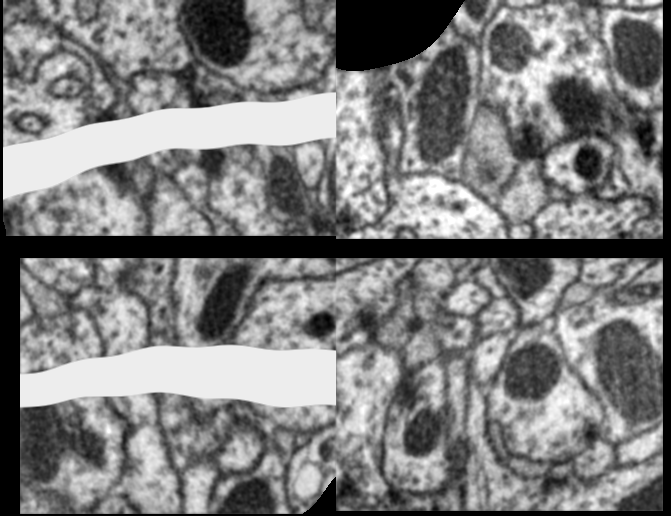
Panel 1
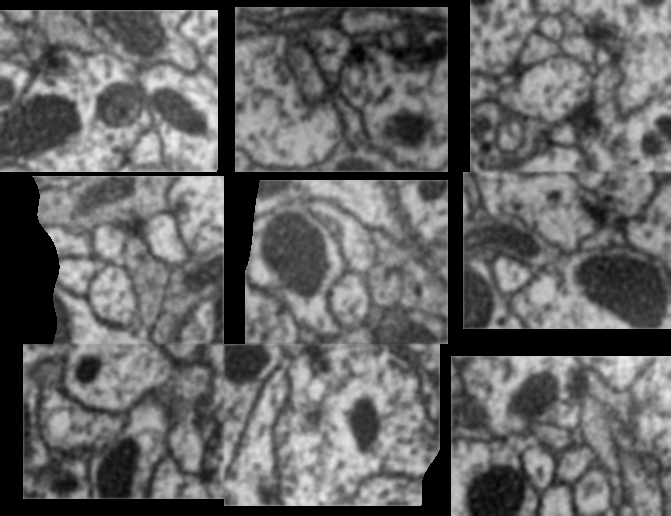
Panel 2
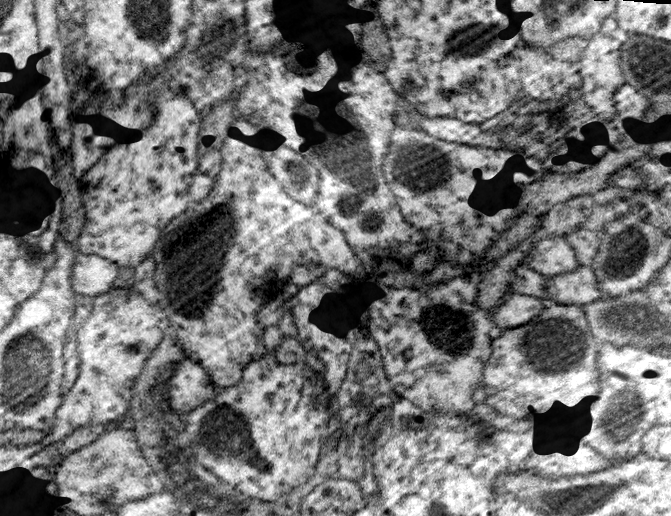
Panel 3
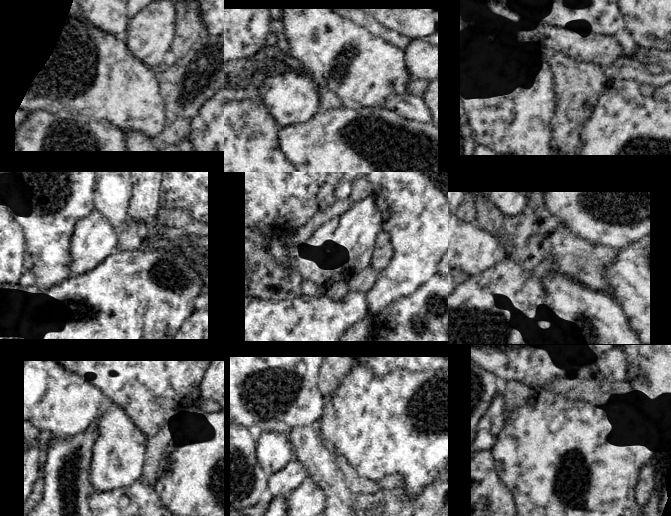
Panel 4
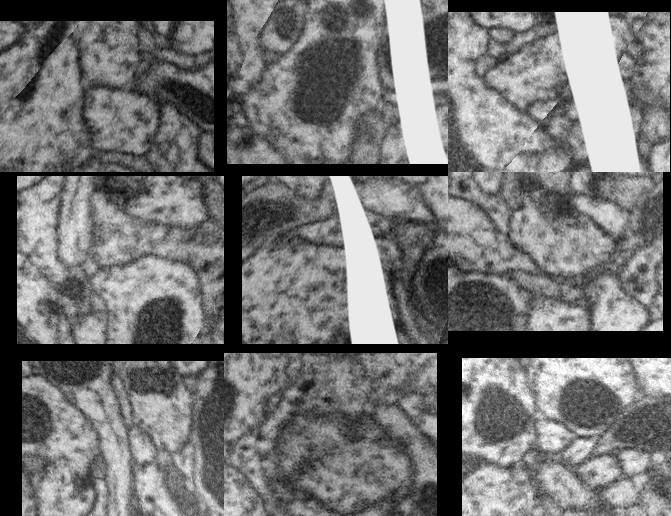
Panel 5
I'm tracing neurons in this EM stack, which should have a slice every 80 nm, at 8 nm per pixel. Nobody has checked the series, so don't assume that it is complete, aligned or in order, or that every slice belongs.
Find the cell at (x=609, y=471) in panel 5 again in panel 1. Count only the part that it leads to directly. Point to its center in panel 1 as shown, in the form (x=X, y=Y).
(x=465, y=298)

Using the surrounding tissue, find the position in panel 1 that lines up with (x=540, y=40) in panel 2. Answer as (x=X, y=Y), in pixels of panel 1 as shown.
(x=33, y=305)

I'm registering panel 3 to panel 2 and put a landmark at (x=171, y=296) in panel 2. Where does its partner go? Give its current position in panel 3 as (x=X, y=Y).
(x=212, y=512)

